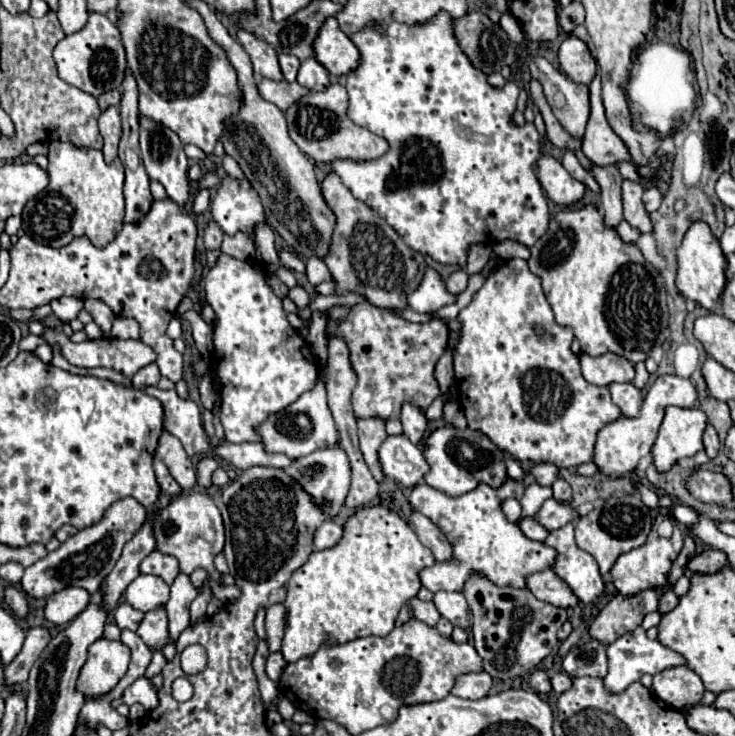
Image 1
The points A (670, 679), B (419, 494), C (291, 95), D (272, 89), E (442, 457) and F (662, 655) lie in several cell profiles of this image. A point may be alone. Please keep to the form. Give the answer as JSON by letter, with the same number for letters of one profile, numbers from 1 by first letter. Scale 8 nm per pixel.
{"A":1,"B":2,"C":3,"D":3,"E":4,"F":5}

